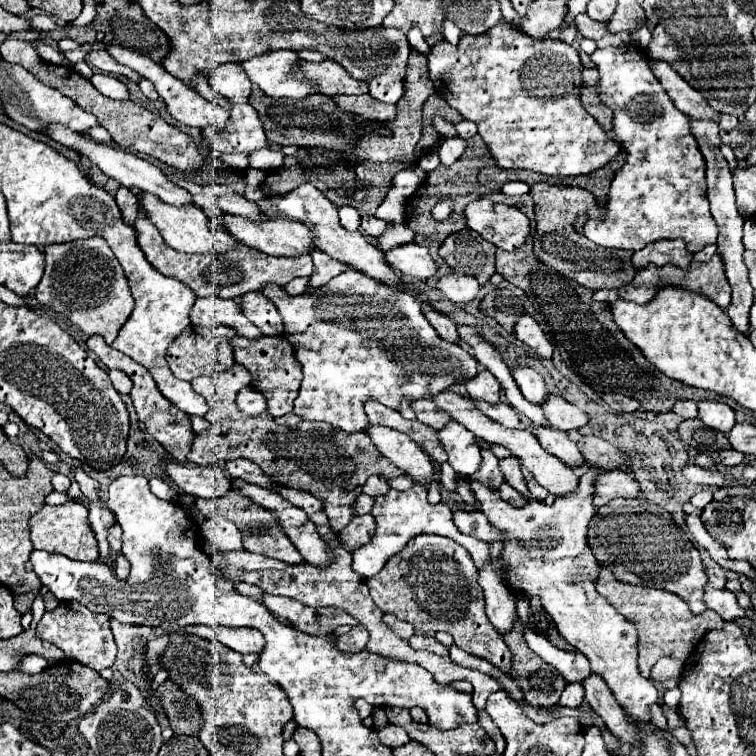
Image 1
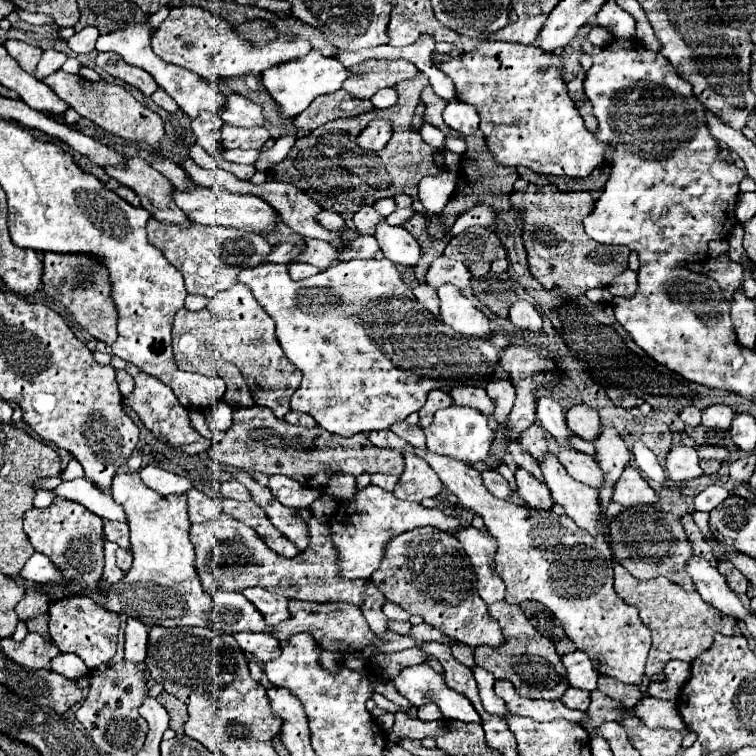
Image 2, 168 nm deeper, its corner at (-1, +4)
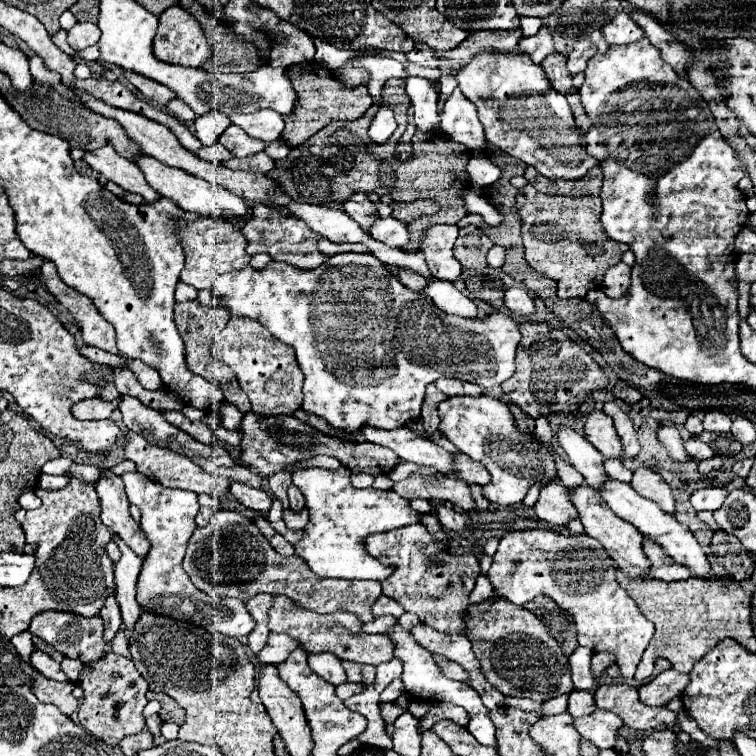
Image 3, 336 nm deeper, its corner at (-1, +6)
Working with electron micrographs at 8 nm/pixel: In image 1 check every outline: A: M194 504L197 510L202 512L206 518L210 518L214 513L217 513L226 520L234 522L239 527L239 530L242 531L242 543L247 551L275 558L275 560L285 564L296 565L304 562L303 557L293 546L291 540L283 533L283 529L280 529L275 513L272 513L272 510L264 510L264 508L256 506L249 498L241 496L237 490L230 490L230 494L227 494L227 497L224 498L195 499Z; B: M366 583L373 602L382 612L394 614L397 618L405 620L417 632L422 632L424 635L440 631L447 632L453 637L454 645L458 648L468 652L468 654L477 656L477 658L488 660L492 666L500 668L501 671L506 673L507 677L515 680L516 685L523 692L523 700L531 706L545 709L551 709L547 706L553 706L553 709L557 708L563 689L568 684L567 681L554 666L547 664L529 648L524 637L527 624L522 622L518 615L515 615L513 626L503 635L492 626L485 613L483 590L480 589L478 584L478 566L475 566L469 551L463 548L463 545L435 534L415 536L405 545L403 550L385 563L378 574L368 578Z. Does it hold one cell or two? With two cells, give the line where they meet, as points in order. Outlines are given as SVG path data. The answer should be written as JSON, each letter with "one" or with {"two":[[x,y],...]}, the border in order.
{"A":"one","B":{"two":[[502,635],[502,640],[511,652],[510,668],[505,672]]}}

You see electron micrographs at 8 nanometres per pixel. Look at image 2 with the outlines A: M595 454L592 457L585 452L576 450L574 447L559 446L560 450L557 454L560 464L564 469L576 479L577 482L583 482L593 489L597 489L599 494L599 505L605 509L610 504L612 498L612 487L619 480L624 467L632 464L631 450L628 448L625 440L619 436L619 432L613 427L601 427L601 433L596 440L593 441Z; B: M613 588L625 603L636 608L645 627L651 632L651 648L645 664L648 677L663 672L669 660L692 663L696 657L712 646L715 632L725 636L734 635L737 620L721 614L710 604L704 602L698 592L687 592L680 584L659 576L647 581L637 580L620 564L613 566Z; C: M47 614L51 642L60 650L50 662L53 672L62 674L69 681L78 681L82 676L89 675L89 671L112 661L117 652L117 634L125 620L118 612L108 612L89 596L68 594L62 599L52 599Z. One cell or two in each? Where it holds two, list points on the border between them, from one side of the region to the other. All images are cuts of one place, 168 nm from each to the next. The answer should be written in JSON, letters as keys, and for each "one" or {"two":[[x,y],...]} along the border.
{"A":{"two":[[593,457],[604,478],[602,486],[597,489]]},"B":"one","C":{"two":[[60,652],[75,653],[89,670]]}}

